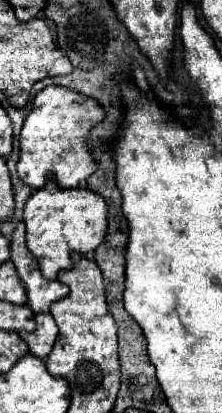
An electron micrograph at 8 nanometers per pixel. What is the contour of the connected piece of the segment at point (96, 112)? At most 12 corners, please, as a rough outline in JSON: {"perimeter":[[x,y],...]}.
{"perimeter":[[66,87],[34,97],[18,175],[62,189],[98,169],[86,139],[96,99]]}

